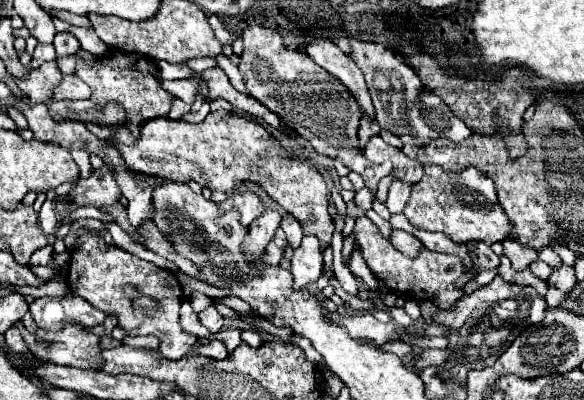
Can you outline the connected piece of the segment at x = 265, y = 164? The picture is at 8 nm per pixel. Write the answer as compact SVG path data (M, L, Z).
M220 109L208 113L208 117L198 125L166 117L144 121L144 125L140 125L140 137L132 137L124 125L116 125L112 131L114 137L108 145L116 145L116 149L120 149L120 155L130 171L150 173L170 181L194 179L200 185L208 185L212 191L224 193L242 181L260 183L278 205L302 223L306 235L316 235L322 249L330 245L334 223L328 213L330 201L324 177L314 165L292 159L290 153L278 145L270 131L262 125L248 121L238 113Z

